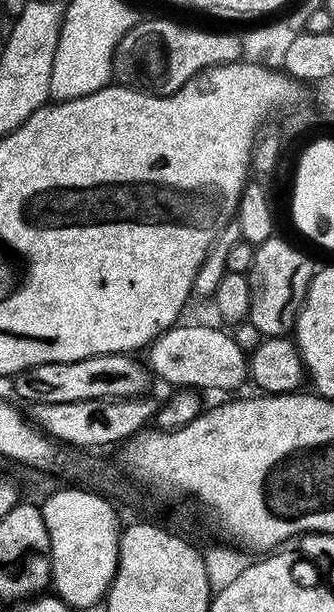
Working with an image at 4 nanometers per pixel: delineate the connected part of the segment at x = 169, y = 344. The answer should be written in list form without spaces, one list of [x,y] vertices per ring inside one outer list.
[[[183,325],[174,327],[155,338],[149,346],[151,361],[149,369],[156,378],[168,381],[171,387],[186,387],[196,391],[203,389],[239,389],[249,381],[249,357],[243,352],[243,348],[235,342],[234,336],[226,328],[214,329],[211,325]]]

